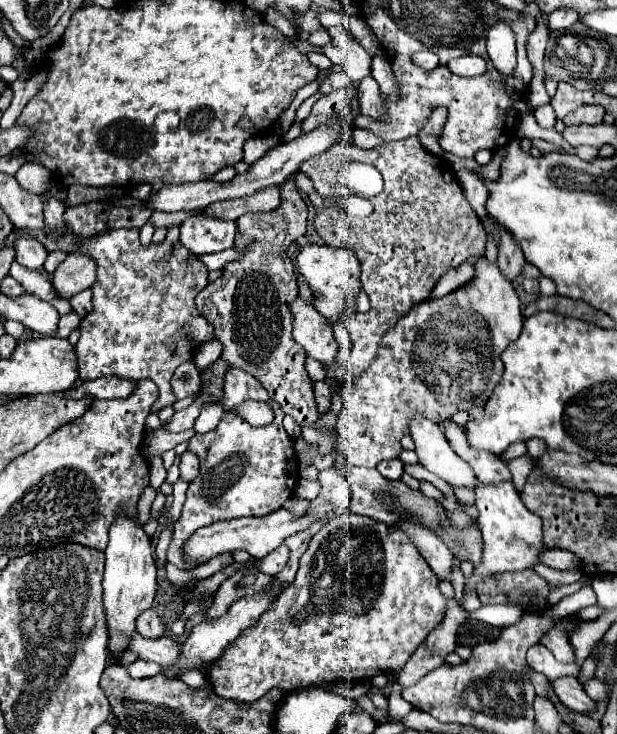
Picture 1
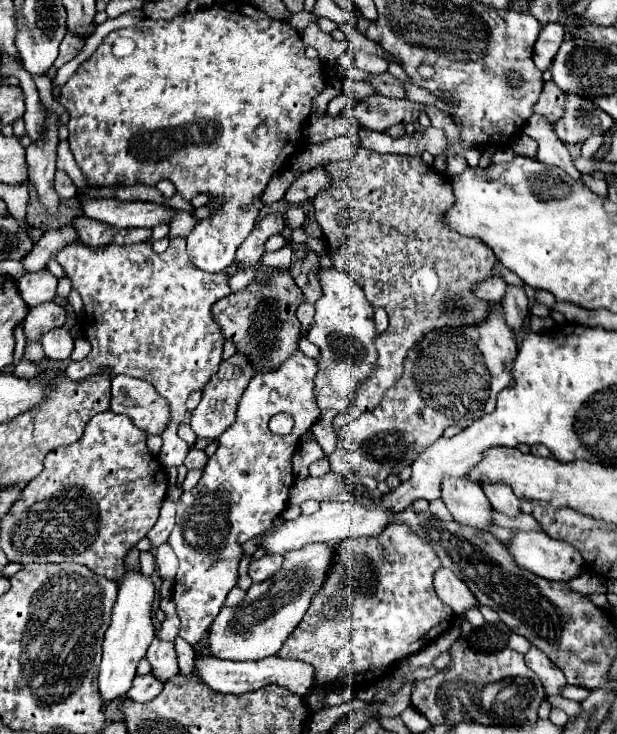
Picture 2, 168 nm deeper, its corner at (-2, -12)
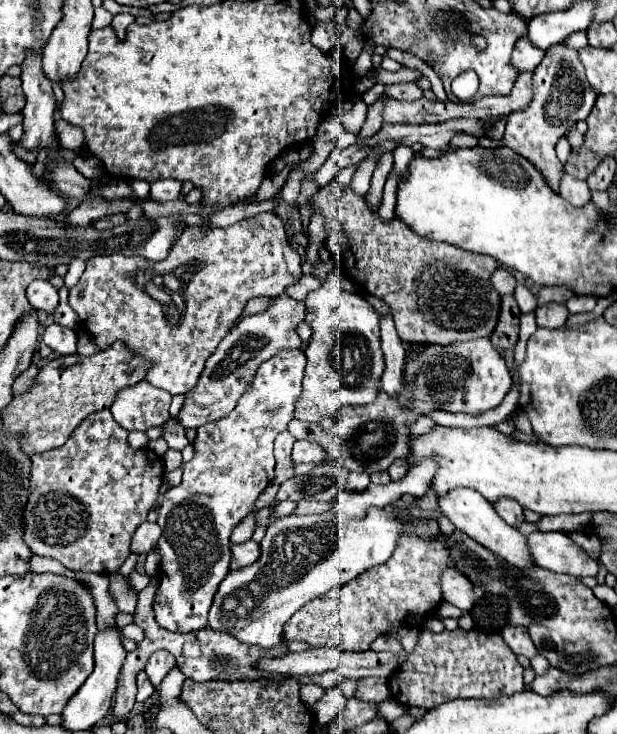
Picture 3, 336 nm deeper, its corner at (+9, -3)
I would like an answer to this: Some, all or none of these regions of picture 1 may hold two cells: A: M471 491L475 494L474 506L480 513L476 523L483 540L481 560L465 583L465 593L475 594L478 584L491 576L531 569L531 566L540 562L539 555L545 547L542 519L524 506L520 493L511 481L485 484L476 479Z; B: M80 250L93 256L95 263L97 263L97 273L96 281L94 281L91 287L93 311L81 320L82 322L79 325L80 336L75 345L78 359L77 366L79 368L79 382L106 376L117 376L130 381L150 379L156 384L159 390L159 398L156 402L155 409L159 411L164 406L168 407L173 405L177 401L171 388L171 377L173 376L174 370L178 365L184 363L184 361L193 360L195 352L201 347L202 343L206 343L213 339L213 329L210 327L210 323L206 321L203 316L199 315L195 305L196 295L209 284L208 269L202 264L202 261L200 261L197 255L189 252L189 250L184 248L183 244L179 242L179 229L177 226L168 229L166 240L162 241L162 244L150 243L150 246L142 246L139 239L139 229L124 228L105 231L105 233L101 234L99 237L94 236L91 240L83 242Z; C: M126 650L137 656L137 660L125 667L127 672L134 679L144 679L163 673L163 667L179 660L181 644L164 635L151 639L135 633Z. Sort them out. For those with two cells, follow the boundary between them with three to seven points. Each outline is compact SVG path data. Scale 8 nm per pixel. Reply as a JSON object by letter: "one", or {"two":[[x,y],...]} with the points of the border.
{"A":"one","B":"one","C":{"two":[[137,658],[141,657],[152,660],[163,666]]}}

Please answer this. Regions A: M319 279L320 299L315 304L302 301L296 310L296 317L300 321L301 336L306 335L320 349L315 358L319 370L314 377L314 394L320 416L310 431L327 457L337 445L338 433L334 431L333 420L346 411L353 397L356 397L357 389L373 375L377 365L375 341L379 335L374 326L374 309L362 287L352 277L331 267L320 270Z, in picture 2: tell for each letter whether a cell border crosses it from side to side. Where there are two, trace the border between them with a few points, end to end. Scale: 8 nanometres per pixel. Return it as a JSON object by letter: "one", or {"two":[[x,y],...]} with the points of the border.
{"A":{"two":[[315,304],[314,322],[306,334]]}}

